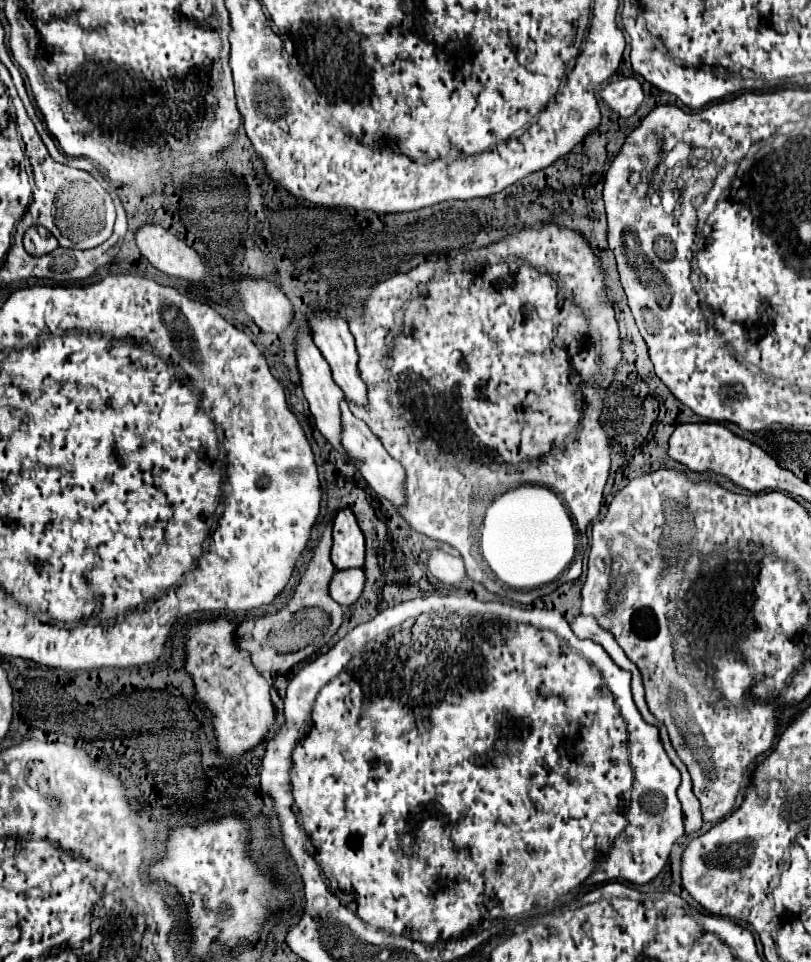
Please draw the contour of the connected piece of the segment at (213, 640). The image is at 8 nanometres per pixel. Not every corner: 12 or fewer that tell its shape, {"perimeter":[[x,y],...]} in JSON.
{"perimeter":[[236,624],[186,634],[196,696],[222,756],[274,724],[270,684],[236,646]]}

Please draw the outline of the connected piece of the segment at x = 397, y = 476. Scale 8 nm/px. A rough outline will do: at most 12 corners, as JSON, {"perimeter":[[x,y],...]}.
{"perimeter":[[342,402],[342,444],[364,480],[396,508],[406,470]]}

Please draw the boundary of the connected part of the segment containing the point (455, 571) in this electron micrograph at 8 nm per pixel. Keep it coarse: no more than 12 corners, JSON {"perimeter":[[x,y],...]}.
{"perimeter":[[442,550],[430,554],[428,568],[438,580],[458,584],[466,578],[462,558]]}

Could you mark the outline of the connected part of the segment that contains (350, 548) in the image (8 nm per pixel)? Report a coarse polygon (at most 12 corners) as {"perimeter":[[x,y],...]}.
{"perimeter":[[352,510],[334,520],[332,564],[364,566],[364,534]]}

